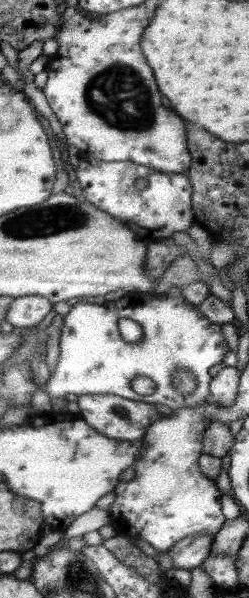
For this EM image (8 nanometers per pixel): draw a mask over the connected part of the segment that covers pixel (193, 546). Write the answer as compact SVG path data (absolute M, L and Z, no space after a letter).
M201 532L201 534L179 540L169 549L168 555L171 562L175 567L189 570L191 573L191 568L201 566L205 557L211 552L213 538L211 534Z

